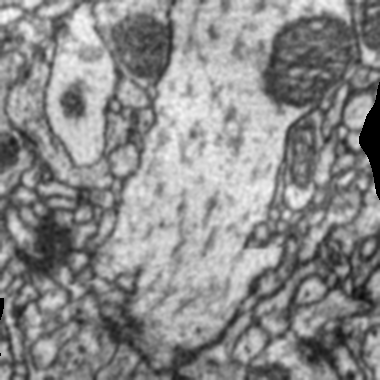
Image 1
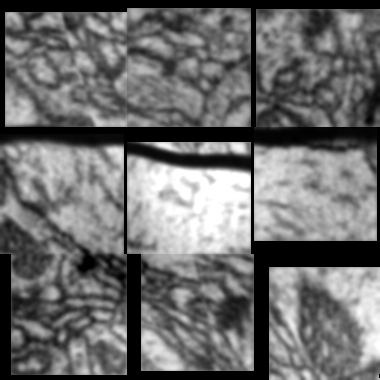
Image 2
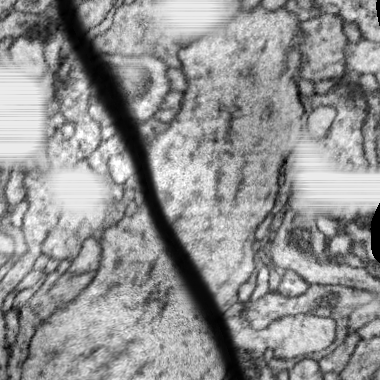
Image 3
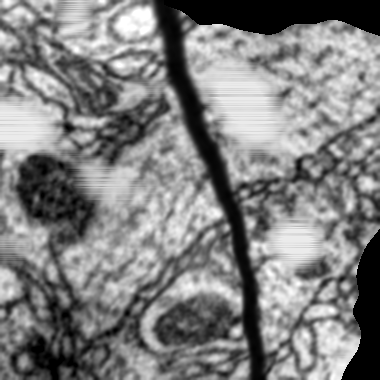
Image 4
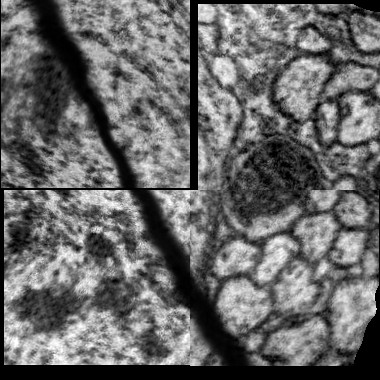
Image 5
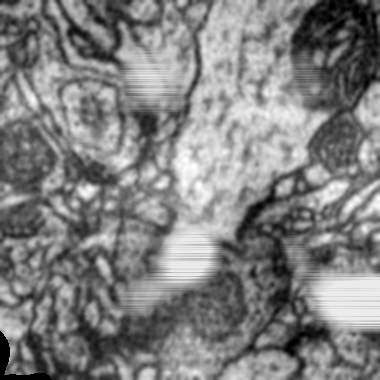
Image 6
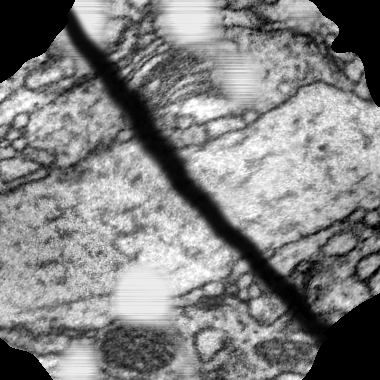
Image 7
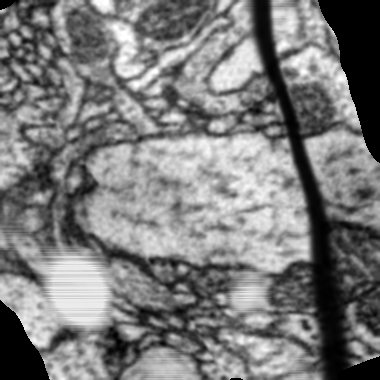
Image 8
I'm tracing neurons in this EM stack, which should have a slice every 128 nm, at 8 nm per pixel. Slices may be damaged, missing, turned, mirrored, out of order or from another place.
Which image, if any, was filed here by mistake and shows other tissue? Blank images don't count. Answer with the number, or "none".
5

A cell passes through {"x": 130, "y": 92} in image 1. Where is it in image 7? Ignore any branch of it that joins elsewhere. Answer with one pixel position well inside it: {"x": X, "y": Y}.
{"x": 218, "y": 127}

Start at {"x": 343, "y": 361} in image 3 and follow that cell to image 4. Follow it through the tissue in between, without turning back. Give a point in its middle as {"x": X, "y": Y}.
{"x": 56, "y": 8}

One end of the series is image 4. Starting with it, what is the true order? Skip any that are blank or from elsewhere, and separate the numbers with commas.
4, 3, 7, 2, 1, 8, 6

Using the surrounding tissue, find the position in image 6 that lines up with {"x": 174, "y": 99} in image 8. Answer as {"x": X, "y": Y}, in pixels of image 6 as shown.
{"x": 109, "y": 185}

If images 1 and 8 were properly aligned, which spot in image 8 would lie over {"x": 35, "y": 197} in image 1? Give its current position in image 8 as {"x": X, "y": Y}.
{"x": 143, "y": 62}

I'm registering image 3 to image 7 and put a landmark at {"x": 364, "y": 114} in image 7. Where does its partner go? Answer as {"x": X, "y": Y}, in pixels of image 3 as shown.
{"x": 251, "y": 10}

